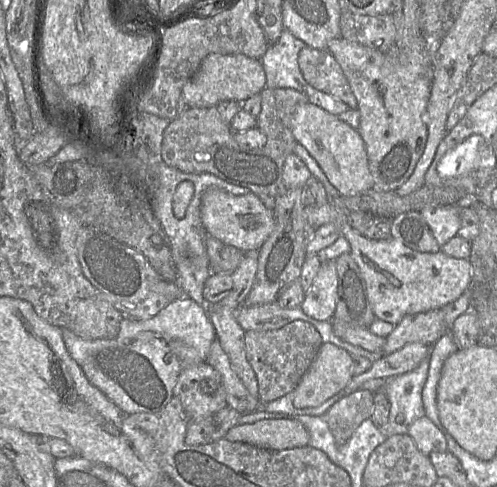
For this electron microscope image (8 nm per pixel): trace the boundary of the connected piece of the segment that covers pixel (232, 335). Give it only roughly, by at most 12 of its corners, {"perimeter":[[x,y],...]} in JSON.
{"perimeter":[[204,301],[222,348],[249,394],[258,382],[246,357],[245,330],[228,308]]}

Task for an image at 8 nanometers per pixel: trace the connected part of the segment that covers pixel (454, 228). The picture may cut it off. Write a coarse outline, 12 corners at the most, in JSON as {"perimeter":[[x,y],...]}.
{"perimeter":[[474,196],[420,210],[442,247],[458,235],[459,209],[479,204]]}

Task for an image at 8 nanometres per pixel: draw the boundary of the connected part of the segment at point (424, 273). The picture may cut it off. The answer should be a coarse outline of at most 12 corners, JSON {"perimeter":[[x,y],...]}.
{"perimeter":[[331,200],[305,206],[338,225],[375,317],[398,324],[471,286],[469,259],[370,239]]}

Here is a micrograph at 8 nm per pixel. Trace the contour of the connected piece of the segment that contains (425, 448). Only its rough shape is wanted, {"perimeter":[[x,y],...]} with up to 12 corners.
{"perimeter":[[426,415],[408,434],[424,455],[448,451],[444,434]]}

